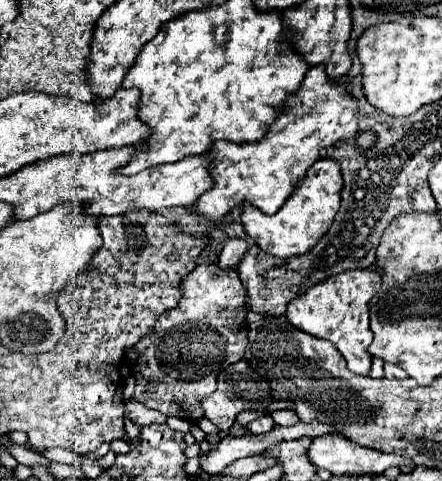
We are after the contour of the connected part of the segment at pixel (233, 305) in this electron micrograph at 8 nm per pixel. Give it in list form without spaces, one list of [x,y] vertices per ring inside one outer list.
[[[198,265],[192,273],[184,277],[184,281],[180,283],[180,289],[182,289],[182,297],[178,305],[164,311],[158,317],[152,333],[148,333],[148,337],[138,341],[138,345],[134,347],[138,353],[138,359],[132,365],[132,375],[136,379],[134,399],[144,403],[150,409],[164,413],[166,417],[198,421],[204,417],[202,399],[216,391],[218,373],[224,367],[244,359],[244,351],[248,343],[246,341],[248,309],[244,307],[246,287],[240,281],[238,271],[232,271],[232,269],[224,271],[224,269],[218,269],[216,265]]]

